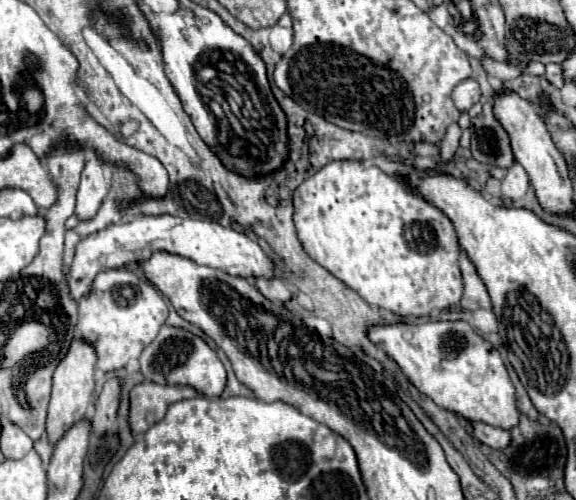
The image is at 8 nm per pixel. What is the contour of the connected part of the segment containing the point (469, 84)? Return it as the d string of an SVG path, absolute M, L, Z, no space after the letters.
M473 78L459 82L457 88L453 90L453 104L461 112L467 112L475 102L479 102L479 98L481 98L481 90L479 90L479 84Z

